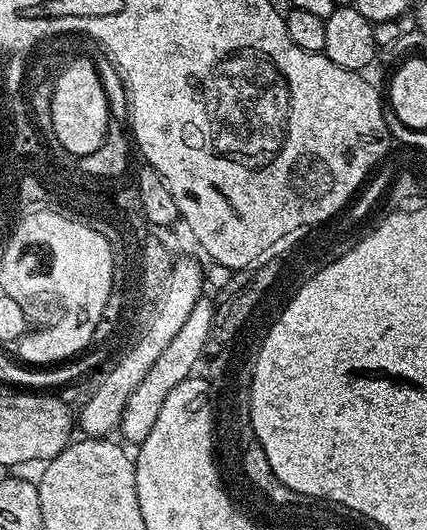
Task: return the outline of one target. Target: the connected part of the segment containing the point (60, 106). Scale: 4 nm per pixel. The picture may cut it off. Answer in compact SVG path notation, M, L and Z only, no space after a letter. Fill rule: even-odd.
M87 56L73 57L63 66L60 74L55 74L52 86L52 134L57 137L58 143L74 156L84 156L99 148L105 147L104 136L108 133L110 118L106 99L106 92L103 91L102 79L96 70L96 64Z

